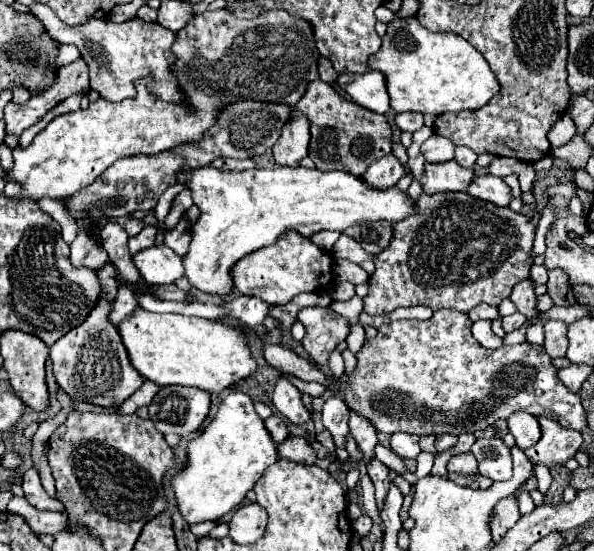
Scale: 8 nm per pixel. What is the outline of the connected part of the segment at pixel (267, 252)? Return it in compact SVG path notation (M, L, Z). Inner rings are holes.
M289 231L277 245L257 249L257 253L249 253L249 257L237 261L237 265L233 265L233 283L243 295L255 295L267 303L285 305L303 291L325 291L325 287L333 283L331 265L333 259L327 251L319 249L309 237Z

